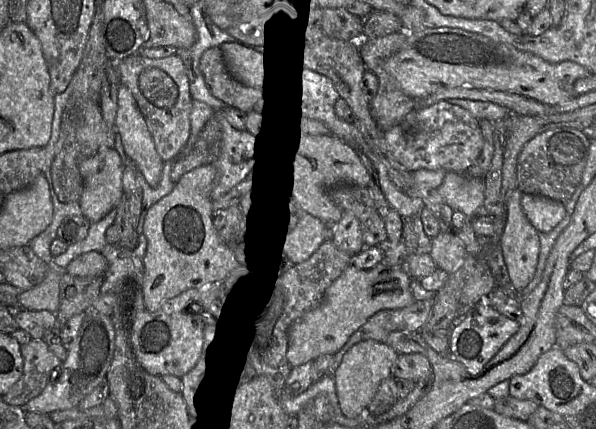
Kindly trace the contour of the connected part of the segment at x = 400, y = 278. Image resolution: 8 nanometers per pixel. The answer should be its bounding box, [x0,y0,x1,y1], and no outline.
[287,262,416,368]

